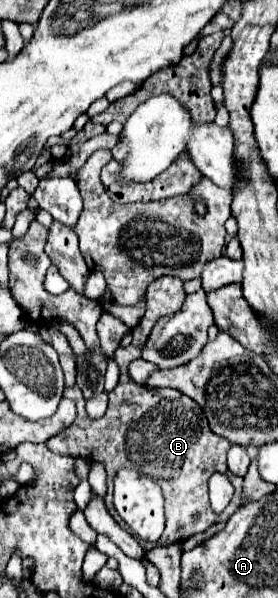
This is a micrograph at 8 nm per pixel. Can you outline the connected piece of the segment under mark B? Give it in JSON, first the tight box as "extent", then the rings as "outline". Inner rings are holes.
{"extent":[41,277,243,545],"outline":[[[161,277],[153,281],[147,289],[147,311],[139,325],[133,329],[133,341],[127,347],[121,347],[115,351],[115,361],[121,369],[121,377],[117,387],[109,393],[109,407],[107,413],[101,419],[91,419],[85,413],[83,405],[83,393],[75,385],[75,353],[67,343],[67,337],[59,333],[53,325],[41,327],[41,337],[45,343],[49,343],[61,361],[63,373],[65,373],[65,393],[63,397],[73,399],[77,405],[77,419],[69,429],[63,429],[57,433],[57,437],[51,437],[47,441],[47,447],[53,453],[65,453],[71,457],[83,457],[91,463],[103,463],[107,471],[107,493],[105,503],[108,511],[121,526],[128,530],[127,524],[119,517],[113,506],[113,479],[115,473],[123,467],[137,469],[139,473],[153,475],[153,481],[159,481],[159,487],[165,493],[165,517],[167,527],[163,531],[163,539],[159,539],[159,545],[171,545],[189,539],[195,533],[203,533],[207,527],[219,522],[226,523],[235,513],[235,509],[241,503],[243,489],[243,477],[234,476],[228,472],[230,480],[235,487],[235,493],[227,509],[223,513],[213,513],[207,497],[207,481],[213,473],[225,473],[227,471],[227,451],[231,443],[219,435],[215,435],[209,429],[209,423],[201,411],[201,407],[185,397],[183,393],[177,393],[175,389],[147,389],[139,383],[133,383],[133,379],[127,375],[127,365],[131,361],[139,359],[141,347],[145,343],[147,333],[155,325],[155,321],[161,315],[175,313],[181,309],[185,301],[183,283],[175,277]],[[75,385],[75,387],[73,387]]]}

